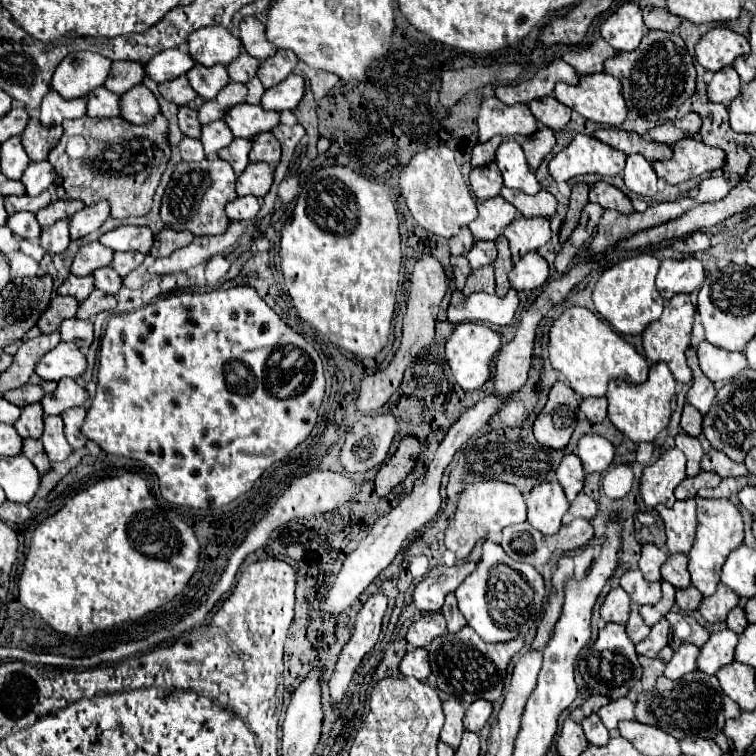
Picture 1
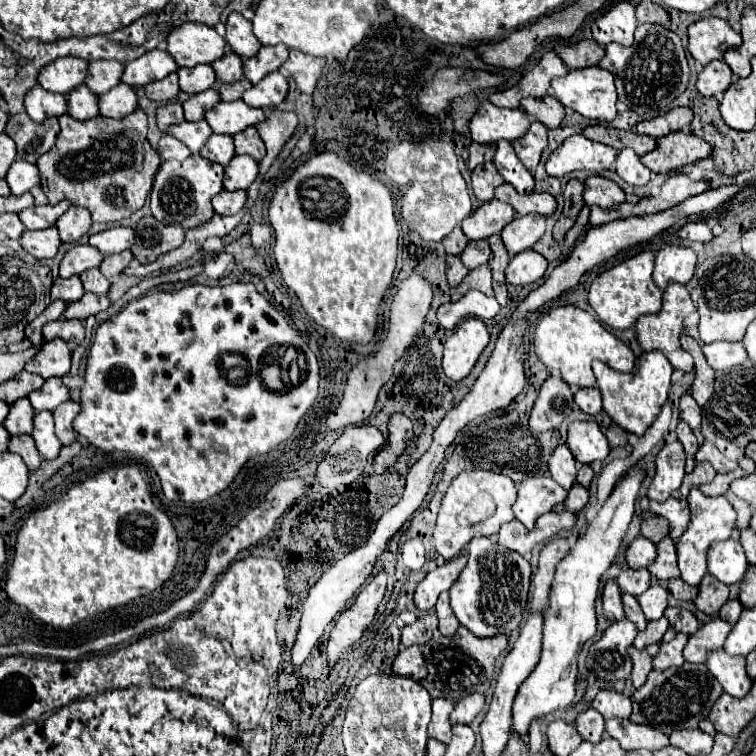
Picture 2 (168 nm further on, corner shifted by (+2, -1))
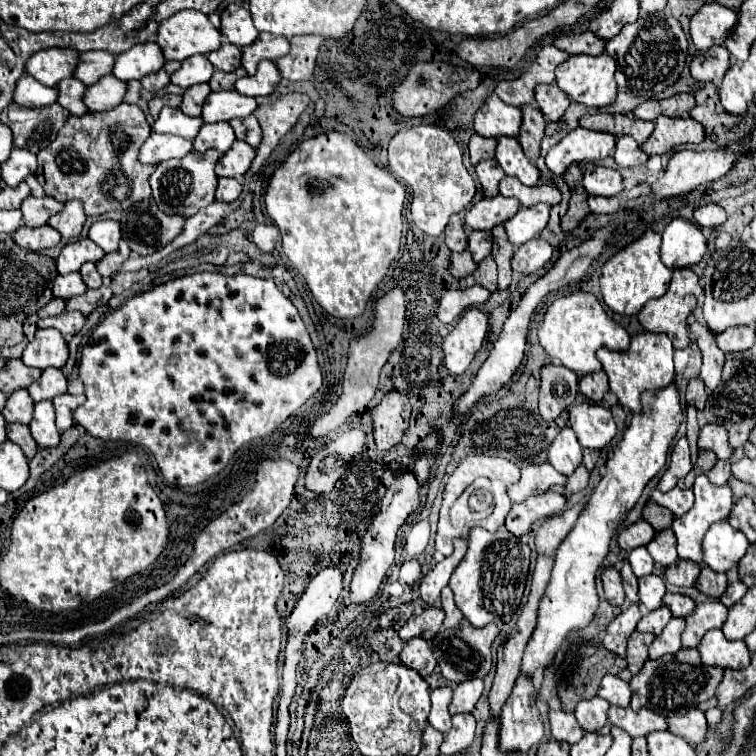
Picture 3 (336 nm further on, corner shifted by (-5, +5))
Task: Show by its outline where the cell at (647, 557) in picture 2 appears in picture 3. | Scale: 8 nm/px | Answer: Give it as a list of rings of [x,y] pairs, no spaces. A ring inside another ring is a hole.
[[[638,520],[630,526],[626,526],[620,534],[618,534],[618,544],[622,550],[630,550],[634,546],[646,546],[650,542],[650,538],[654,538],[656,530],[646,522],[646,520]]]

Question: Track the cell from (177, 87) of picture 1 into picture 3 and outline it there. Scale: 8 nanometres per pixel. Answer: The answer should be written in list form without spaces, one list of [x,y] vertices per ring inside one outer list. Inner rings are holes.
[[[158,70],[158,72],[152,72],[152,74],[146,74],[142,80],[142,86],[148,90],[148,92],[160,92],[162,88],[166,88],[170,84],[170,76],[166,70]]]

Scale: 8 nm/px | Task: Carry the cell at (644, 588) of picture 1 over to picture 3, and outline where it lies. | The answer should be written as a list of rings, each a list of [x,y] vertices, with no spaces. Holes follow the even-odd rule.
[[[638,546],[638,548],[632,548],[628,552],[628,560],[630,560],[630,566],[634,570],[634,574],[640,578],[640,576],[646,576],[646,574],[652,574],[652,568],[654,568],[654,560],[650,558],[648,550],[644,546]]]

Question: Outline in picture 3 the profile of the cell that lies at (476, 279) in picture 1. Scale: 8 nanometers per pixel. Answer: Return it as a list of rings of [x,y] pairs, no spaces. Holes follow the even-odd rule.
[[[486,256],[478,268],[474,270],[474,274],[466,276],[460,280],[460,288],[468,288],[468,286],[474,286],[474,284],[480,284],[484,286],[486,290],[490,292],[496,292],[498,290],[498,282],[496,282],[496,262],[492,256]]]

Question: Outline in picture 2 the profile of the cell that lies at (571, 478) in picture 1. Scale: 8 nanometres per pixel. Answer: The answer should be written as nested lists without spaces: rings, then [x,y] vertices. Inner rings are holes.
[[[563,444],[557,446],[555,452],[549,458],[549,476],[561,484],[565,490],[569,490],[577,482],[577,462],[571,454],[571,450]]]

